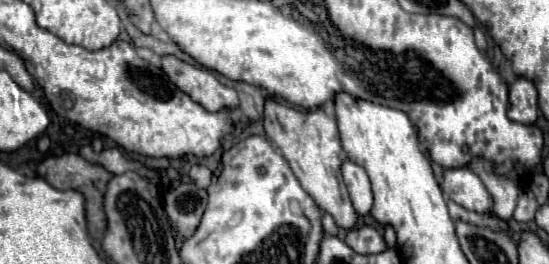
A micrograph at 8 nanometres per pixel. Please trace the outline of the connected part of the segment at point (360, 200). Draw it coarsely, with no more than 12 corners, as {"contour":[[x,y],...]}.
{"contour":[[344,161],[342,177],[356,213],[372,209],[374,195],[366,171]]}

